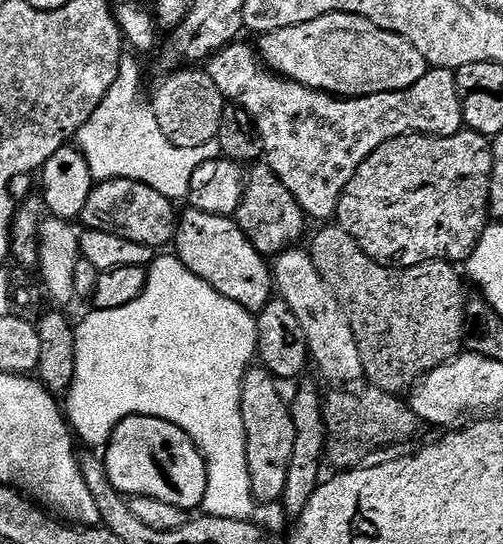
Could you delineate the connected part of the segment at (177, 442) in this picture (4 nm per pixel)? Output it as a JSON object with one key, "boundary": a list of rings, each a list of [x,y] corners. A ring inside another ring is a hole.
{"boundary":[[[129,417],[114,428],[104,460],[108,479],[127,498],[161,499],[172,507],[194,511],[201,506],[208,487],[206,460],[194,441],[180,427],[155,417]]]}

